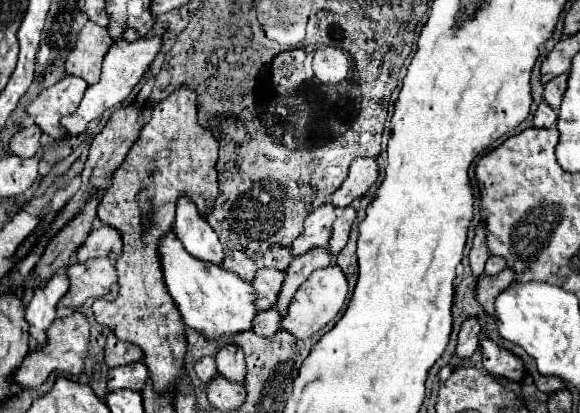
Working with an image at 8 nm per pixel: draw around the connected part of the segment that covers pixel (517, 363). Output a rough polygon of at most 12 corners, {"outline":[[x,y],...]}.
{"outline":[[481,340],[487,372],[513,382],[525,378],[519,356]]}

